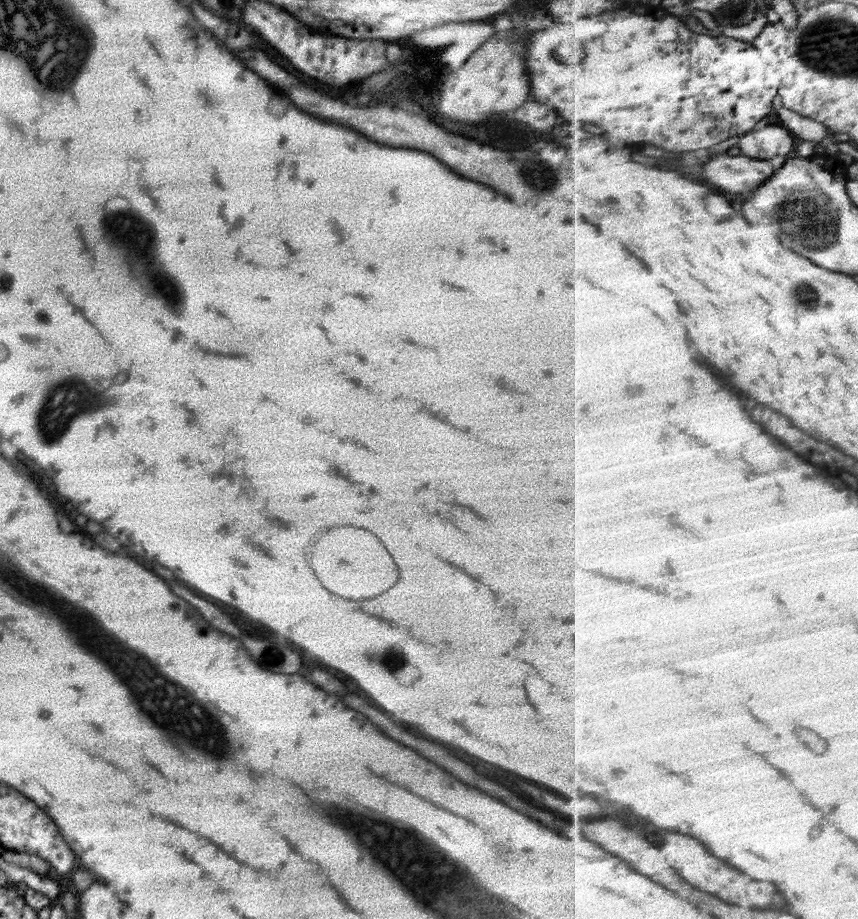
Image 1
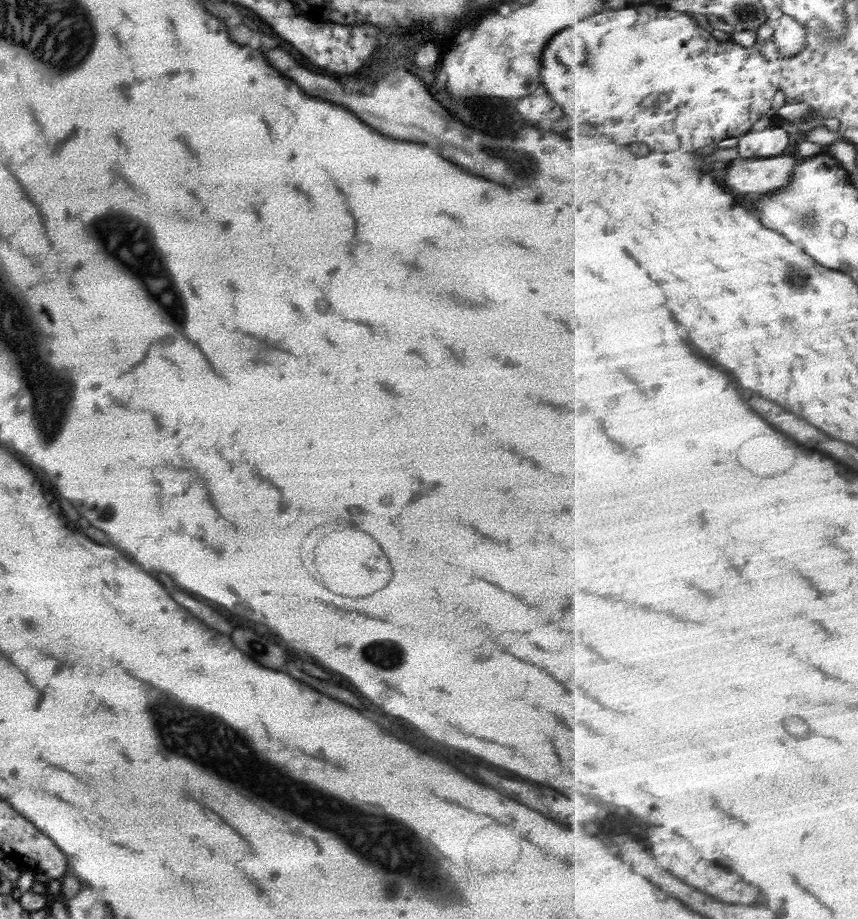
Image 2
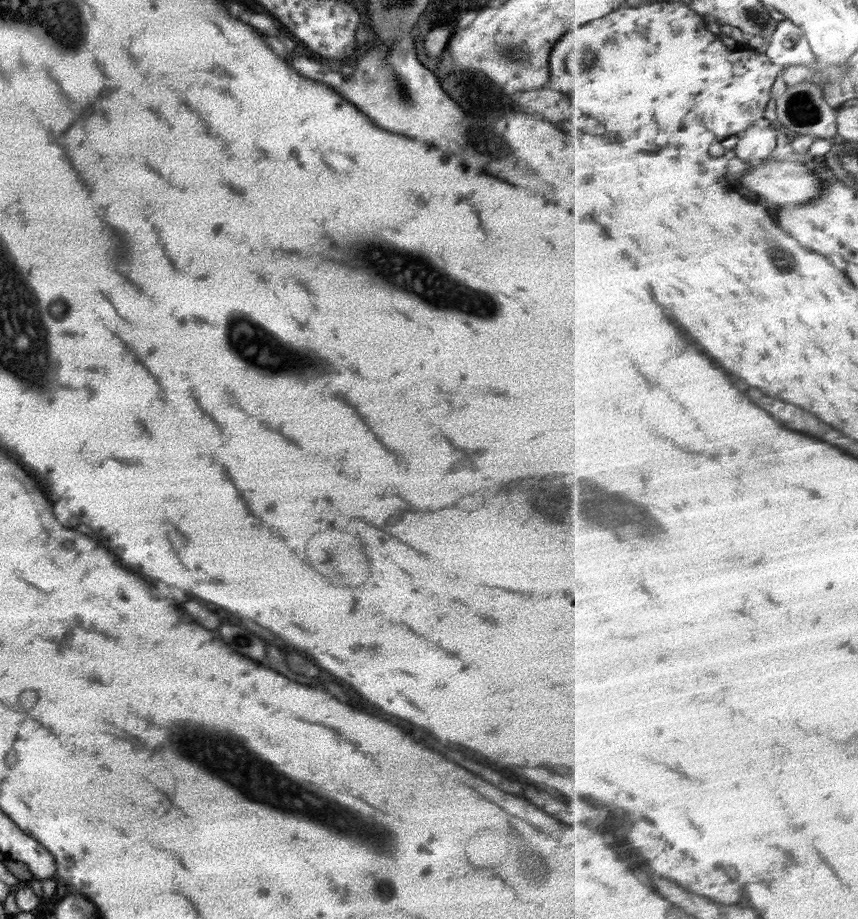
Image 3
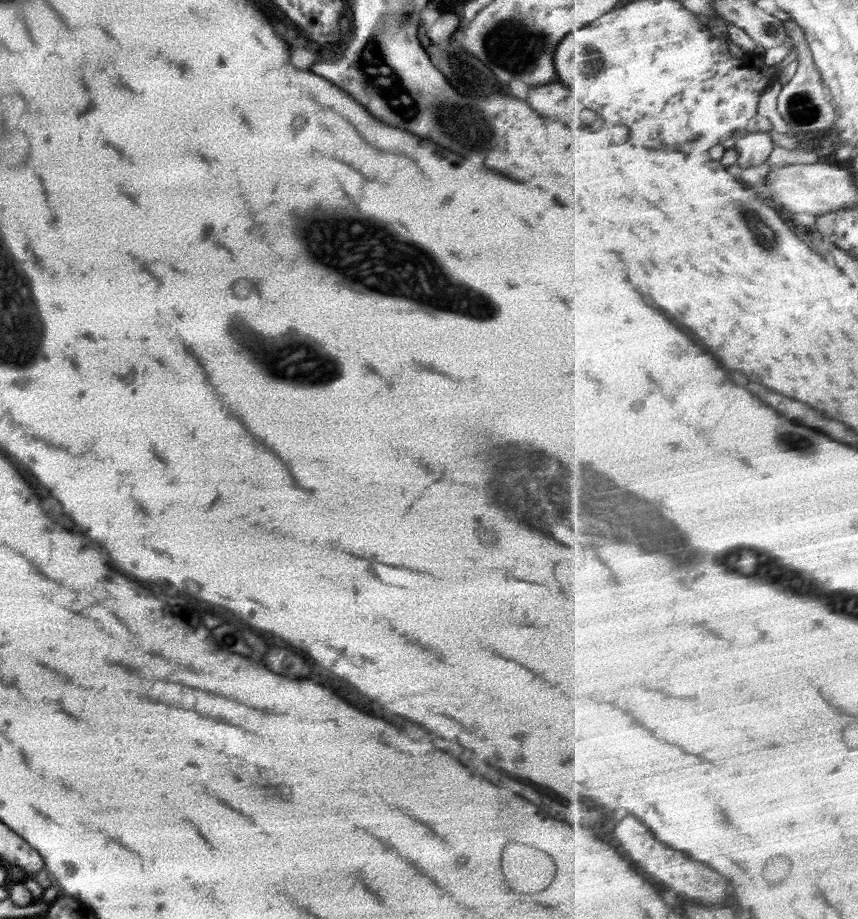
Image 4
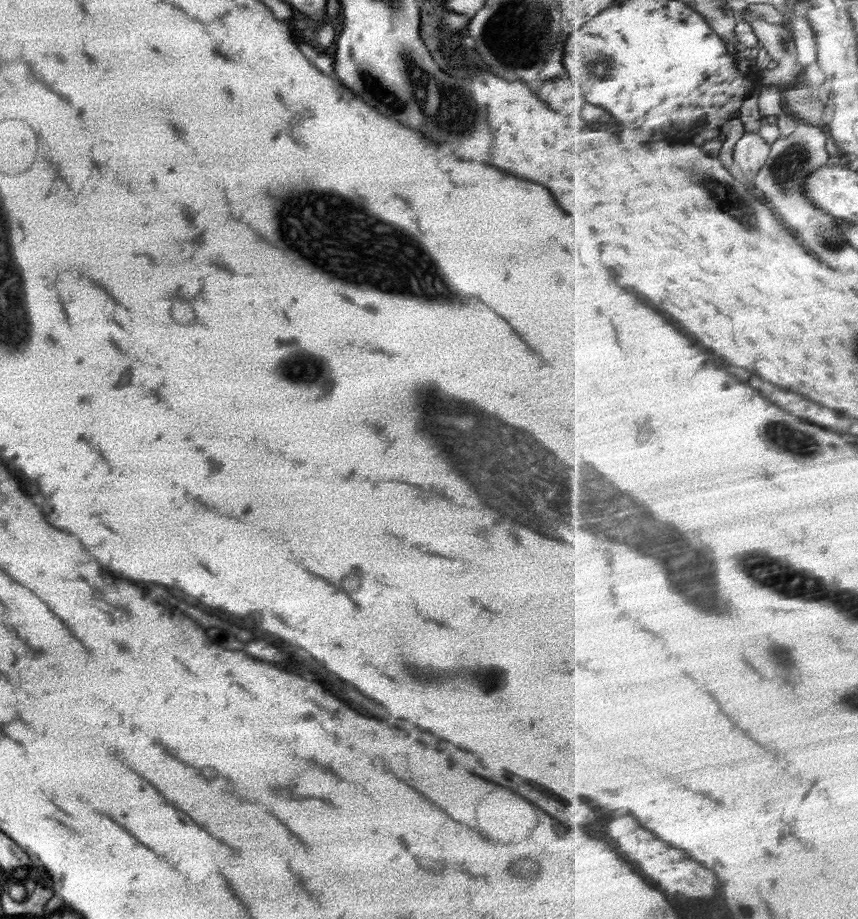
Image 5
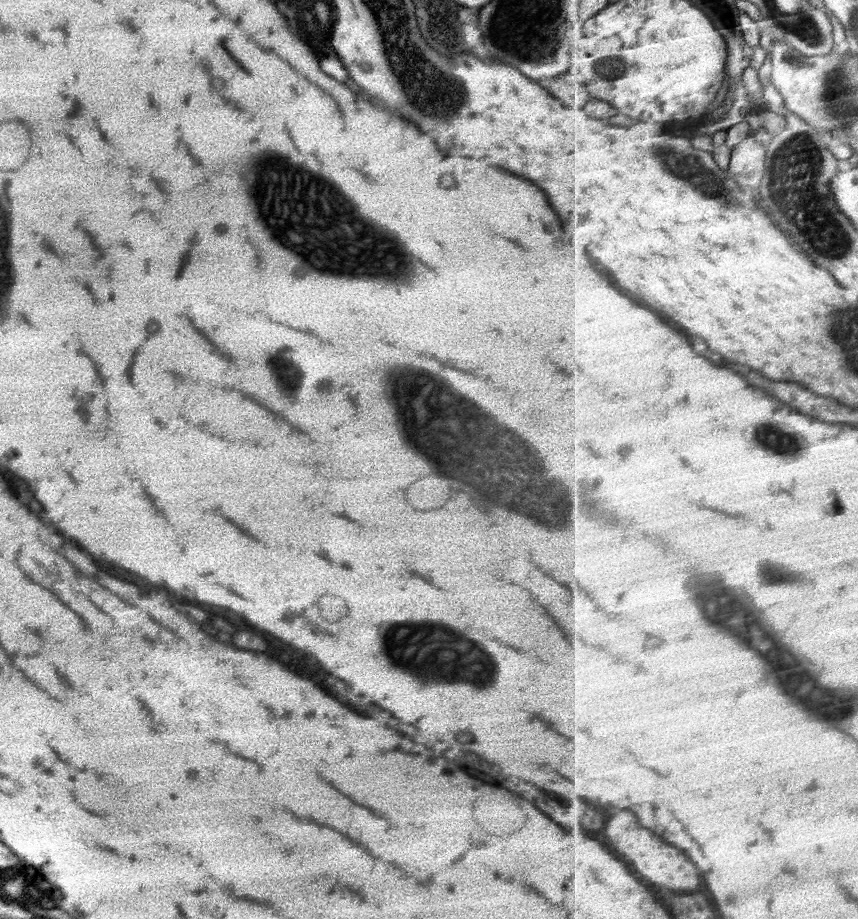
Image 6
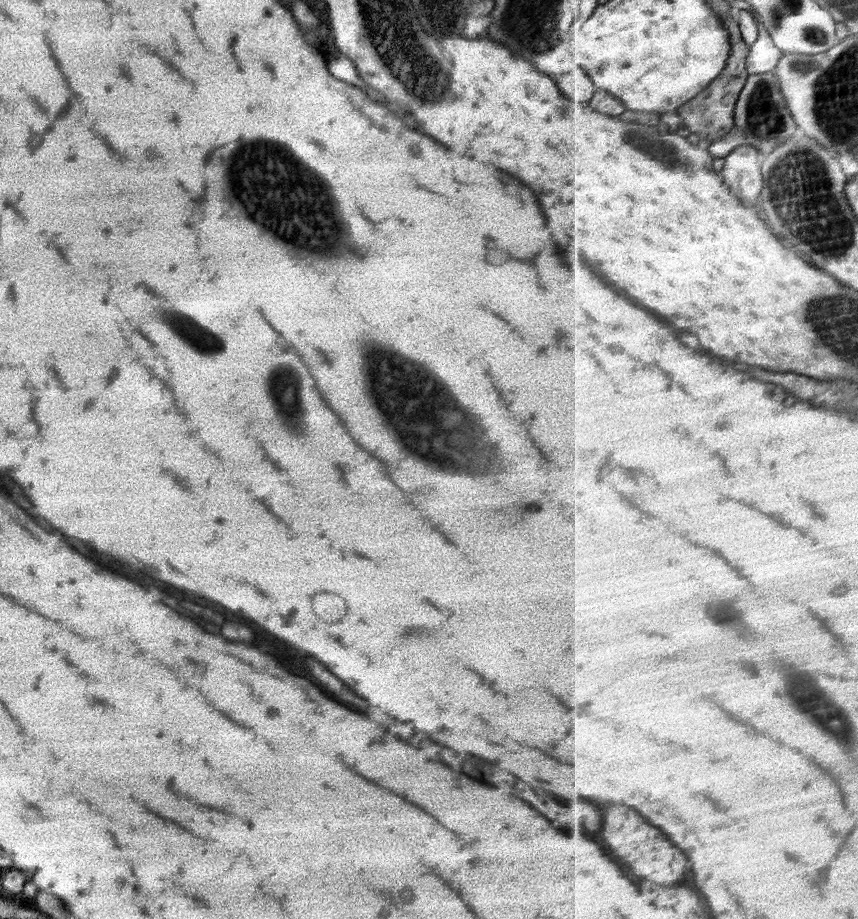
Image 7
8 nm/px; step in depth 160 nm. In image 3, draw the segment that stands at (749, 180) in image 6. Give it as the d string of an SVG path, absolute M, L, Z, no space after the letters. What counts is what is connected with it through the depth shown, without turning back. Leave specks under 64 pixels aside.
M759 123L745 132L735 150L743 161L757 163L771 158L778 145L779 132L771 125Z

